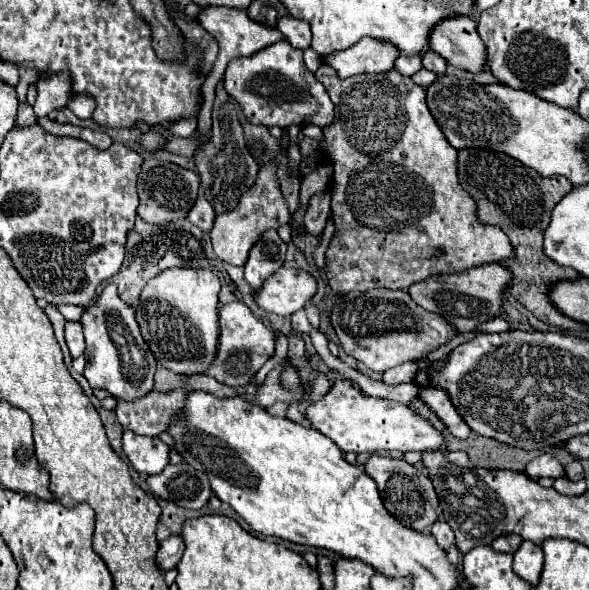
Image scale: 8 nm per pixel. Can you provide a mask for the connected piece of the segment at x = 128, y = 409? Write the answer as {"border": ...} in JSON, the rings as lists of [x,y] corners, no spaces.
{"border":[[[172,390],[168,394],[152,392],[140,402],[118,402],[116,416],[124,430],[132,430],[136,434],[158,436],[170,424],[172,414],[184,406],[184,396],[188,390]]]}

